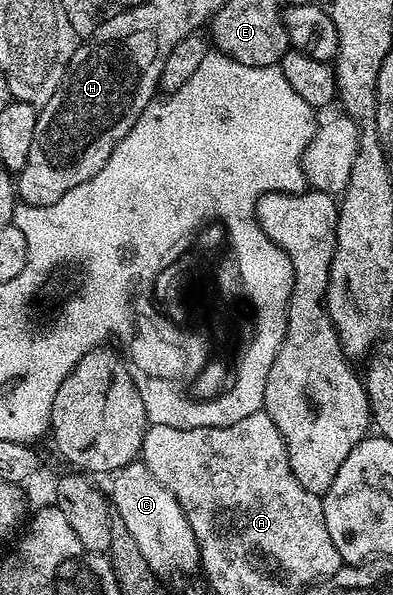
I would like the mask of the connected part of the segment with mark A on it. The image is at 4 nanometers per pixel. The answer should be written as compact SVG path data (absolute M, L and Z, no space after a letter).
M266 410L253 412L249 416L245 416L245 420L237 420L237 424L232 424L229 427L180 429L169 428L164 424L148 425L141 451L141 461L149 468L149 472L153 472L153 476L157 476L157 480L161 480L161 484L165 484L165 488L169 488L169 492L173 492L173 496L177 496L177 504L181 504L181 508L189 520L189 528L193 528L193 536L197 536L199 541L199 560L202 573L205 576L217 576L219 568L225 566L227 556L235 556L235 552L239 556L241 550L247 552L255 546L272 551L274 555L278 555L281 562L286 563L287 567L299 569L303 573L326 576L336 574L340 566L344 565L337 548L333 548L333 539L329 537L329 528L325 528L322 497L301 488L301 480L297 480L297 476L293 476L293 472L289 468L289 452L285 440L281 436L277 424L273 424L273 420L267 415Z

